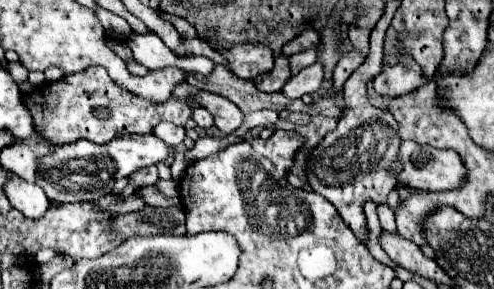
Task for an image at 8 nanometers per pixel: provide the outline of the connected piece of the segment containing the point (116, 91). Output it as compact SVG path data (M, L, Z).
M91 66L83 72L63 76L57 82L49 82L47 86L35 88L29 94L29 98L27 94L23 96L23 104L29 108L33 116L35 130L57 146L77 140L91 140L95 144L105 144L125 134L149 134L163 120L183 126L191 118L187 102L177 98L169 98L169 102L163 104L149 102L117 86L109 78L107 70L101 66Z

